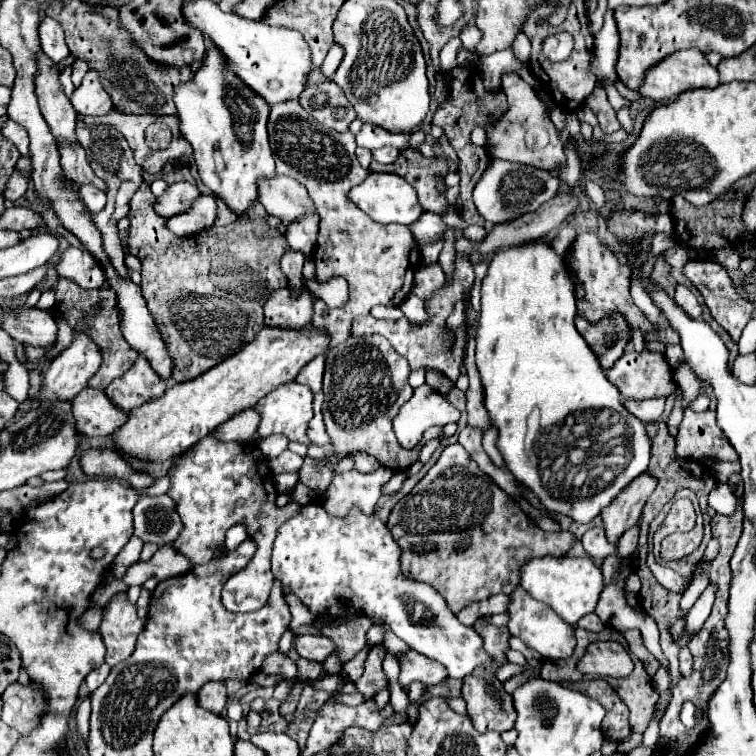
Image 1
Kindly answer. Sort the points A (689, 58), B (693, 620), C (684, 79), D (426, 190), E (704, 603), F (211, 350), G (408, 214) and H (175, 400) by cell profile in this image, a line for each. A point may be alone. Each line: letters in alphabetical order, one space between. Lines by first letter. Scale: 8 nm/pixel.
A C
B E
D
F
G
H

